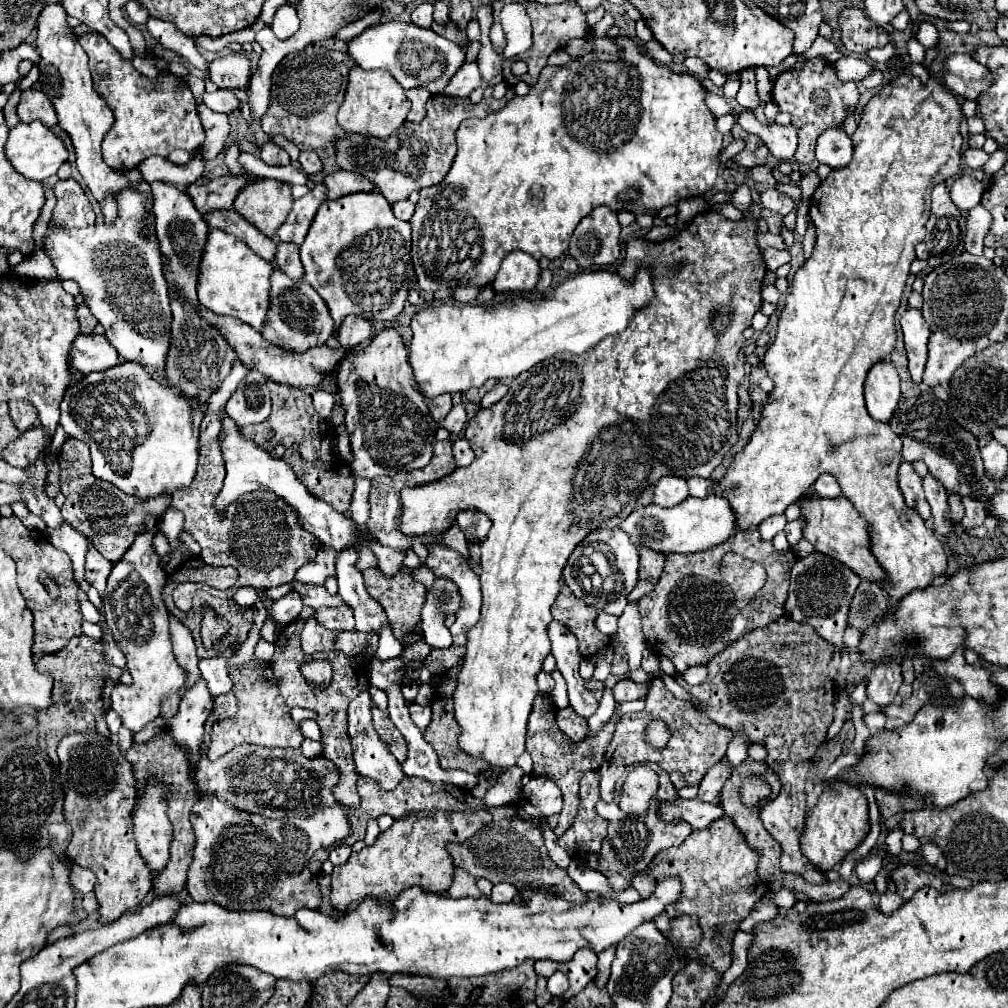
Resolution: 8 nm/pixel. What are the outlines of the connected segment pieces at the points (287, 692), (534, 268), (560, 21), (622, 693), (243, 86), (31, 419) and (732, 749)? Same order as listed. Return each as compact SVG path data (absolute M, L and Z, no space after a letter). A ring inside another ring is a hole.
M289 622L279 630L279 638L275 642L275 654L271 658L271 668L279 676L279 688L287 706L291 704L305 708L305 690L313 690L299 672L301 662L313 660L301 650L299 634L303 622Z
M511 252L505 256L493 288L499 292L529 292L539 280L539 262L525 252Z
M525 2L525 10L527 10L527 14L531 18L531 24L533 24L533 46L527 52L523 52L523 54L517 54L513 58L503 60L503 80L509 86L515 86L517 82L527 82L529 86L533 86L537 82L537 78L539 78L541 68L547 64L547 58L549 58L551 52L563 50L571 38L585 38L585 36L589 36L589 26L585 22L585 12L579 8L577 2L575 4L573 2L565 2L565 4L557 4L557 6ZM515 60L523 60L529 66L529 72L525 76L521 76L521 78L511 74L511 62L515 62Z
M625 678L621 682L615 684L613 688L613 696L617 702L627 702L627 700L643 700L645 698L645 690L649 690L651 682L643 682L643 684L637 684L633 682L631 678Z
M245 54L221 56L209 64L209 72L217 88L233 88L233 90L247 90L253 74L251 62Z
M9 402L9 410L19 432L25 432L37 424L37 410L33 410L29 402Z
M737 732L727 748L727 758L733 762L733 764L741 764L745 758L747 758L747 750L751 746L751 740L747 738L747 734L741 734Z

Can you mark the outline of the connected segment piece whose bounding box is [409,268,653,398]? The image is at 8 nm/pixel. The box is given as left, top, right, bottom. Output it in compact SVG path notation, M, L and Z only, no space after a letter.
M641 268L637 272L637 278L633 284L627 284L619 274L615 272L581 272L569 278L565 284L557 286L549 296L537 298L537 300L523 300L513 298L505 300L501 304L491 306L429 306L415 314L411 324L415 324L415 332L411 338L411 350L409 350L409 364L413 368L413 376L417 382L417 388L427 396L439 396L439 394L453 394L453 392L465 392L471 386L479 388L489 378L503 380L503 378L517 378L521 372L531 370L537 362L543 362L545 358L557 354L557 352L571 352L571 354L583 354L591 346L595 346L599 340L603 340L609 334L619 334L627 328L629 318L635 314L635 310L643 308L645 302L653 298L653 286L651 286L651 268Z

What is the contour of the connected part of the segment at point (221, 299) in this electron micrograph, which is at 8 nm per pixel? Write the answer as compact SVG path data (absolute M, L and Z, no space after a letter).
M211 228L207 242L203 246L199 278L197 278L197 298L199 302L219 316L237 318L255 330L261 330L265 320L265 310L269 308L269 274L273 266L259 258L245 242L227 234L219 228Z

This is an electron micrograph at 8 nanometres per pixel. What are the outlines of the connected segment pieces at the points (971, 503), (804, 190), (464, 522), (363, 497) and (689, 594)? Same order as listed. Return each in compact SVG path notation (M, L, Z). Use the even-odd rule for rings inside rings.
M963 498L963 506L965 506L965 518L961 520L961 524L965 528L975 528L975 526L981 526L985 522L987 512L981 506L981 502L977 502L975 498Z
M809 172L809 174L805 174L803 178L801 178L801 182L799 182L799 188L801 188L801 200L803 202L809 202L809 198L813 196L813 192L817 190L817 186L819 186L819 176L815 174L815 172Z
M463 510L461 514L457 514L457 526L465 534L467 542L479 544L489 532L491 520L477 510Z
M357 478L355 482L355 492L351 498L351 508L349 508L349 516L359 524L365 526L367 518L369 518L369 480L367 478Z
M745 530L731 536L725 544L697 554L669 553L665 560L663 574L655 584L653 592L639 600L639 612L643 632L649 648L657 656L669 658L677 672L683 674L687 668L697 664L709 664L709 660L723 652L731 642L741 638L753 628L763 628L785 614L785 600L789 588L789 574L797 556L793 550L775 550L775 546L759 536L757 530ZM737 552L759 562L767 570L765 586L755 594L747 608L739 610L733 604L731 588L719 574L723 554Z

